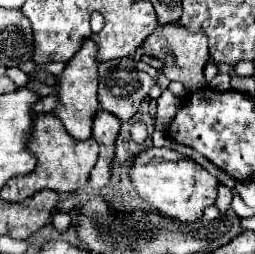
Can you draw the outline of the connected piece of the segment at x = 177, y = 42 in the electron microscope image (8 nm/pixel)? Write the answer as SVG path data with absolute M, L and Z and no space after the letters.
M168 24L168 26L158 26L152 36L136 50L134 60L140 60L142 56L154 56L164 60L164 70L162 74L168 80L178 80L184 84L188 92L200 90L200 86L206 86L204 80L204 66L208 64L208 40L204 34L190 34L184 26L180 24Z

